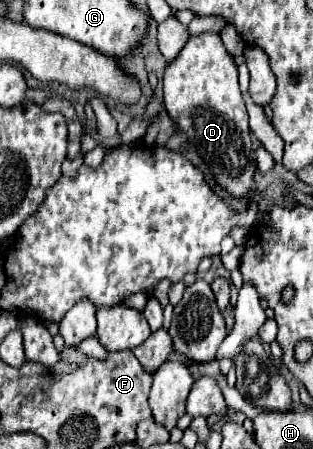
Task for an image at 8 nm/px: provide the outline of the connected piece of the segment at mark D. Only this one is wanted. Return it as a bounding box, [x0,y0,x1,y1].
[164,33,264,205]

